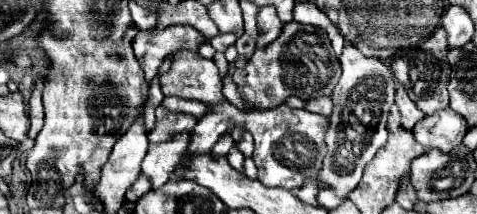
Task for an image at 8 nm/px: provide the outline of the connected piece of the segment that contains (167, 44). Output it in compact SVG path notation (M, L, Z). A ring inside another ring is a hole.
M171 25L165 29L147 29L147 31L139 31L133 39L133 51L135 57L141 65L141 69L145 71L145 79L151 81L163 59L179 49L189 49L189 51L197 51L197 47L205 41L203 35L199 35L193 27L189 25Z

